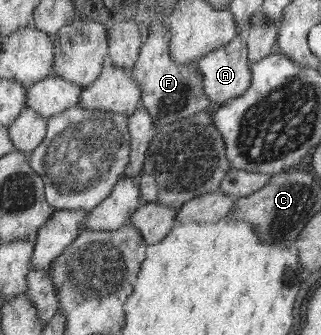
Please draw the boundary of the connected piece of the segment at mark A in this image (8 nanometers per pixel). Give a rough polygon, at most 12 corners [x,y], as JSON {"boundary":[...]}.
{"boundary":[[233,38],[198,60],[216,109],[253,83],[247,41]]}

